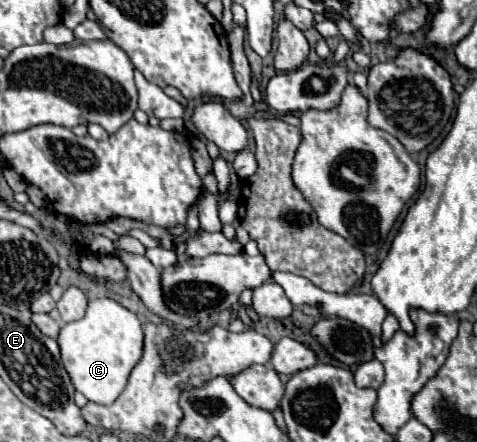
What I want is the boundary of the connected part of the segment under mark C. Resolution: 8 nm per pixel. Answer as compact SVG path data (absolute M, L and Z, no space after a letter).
M110 298L90 300L84 318L64 324L58 334L62 364L74 388L96 404L112 404L122 394L132 368L140 360L142 340L142 324L136 314Z

